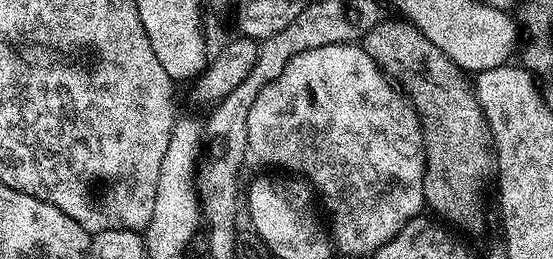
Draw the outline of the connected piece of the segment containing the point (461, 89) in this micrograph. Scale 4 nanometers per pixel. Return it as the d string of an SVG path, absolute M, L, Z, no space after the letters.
M388 18L381 19L379 24L376 24L364 35L362 47L366 50L366 54L370 54L370 58L374 58L374 62L384 71L385 76L391 78L397 85L399 85L403 95L407 97L412 107L415 108L417 116L420 117L420 129L424 135L425 205L427 205L429 209L433 208L433 210L437 212L435 215L439 217L441 221L447 222L449 225L455 226L457 229L465 228L468 232L480 232L484 228L484 187L488 184L488 175L490 175L491 172L493 175L494 172L494 148L492 143L492 133L488 131L488 120L484 117L484 112L480 108L473 81L469 79L465 73L460 71L460 67L458 67L453 60L446 58L446 54L442 54L442 50L438 50L438 46L434 46L434 42L430 42L430 38L426 38L426 34L419 32L415 26L408 23L408 21L403 18L395 19L396 20L388 20Z

